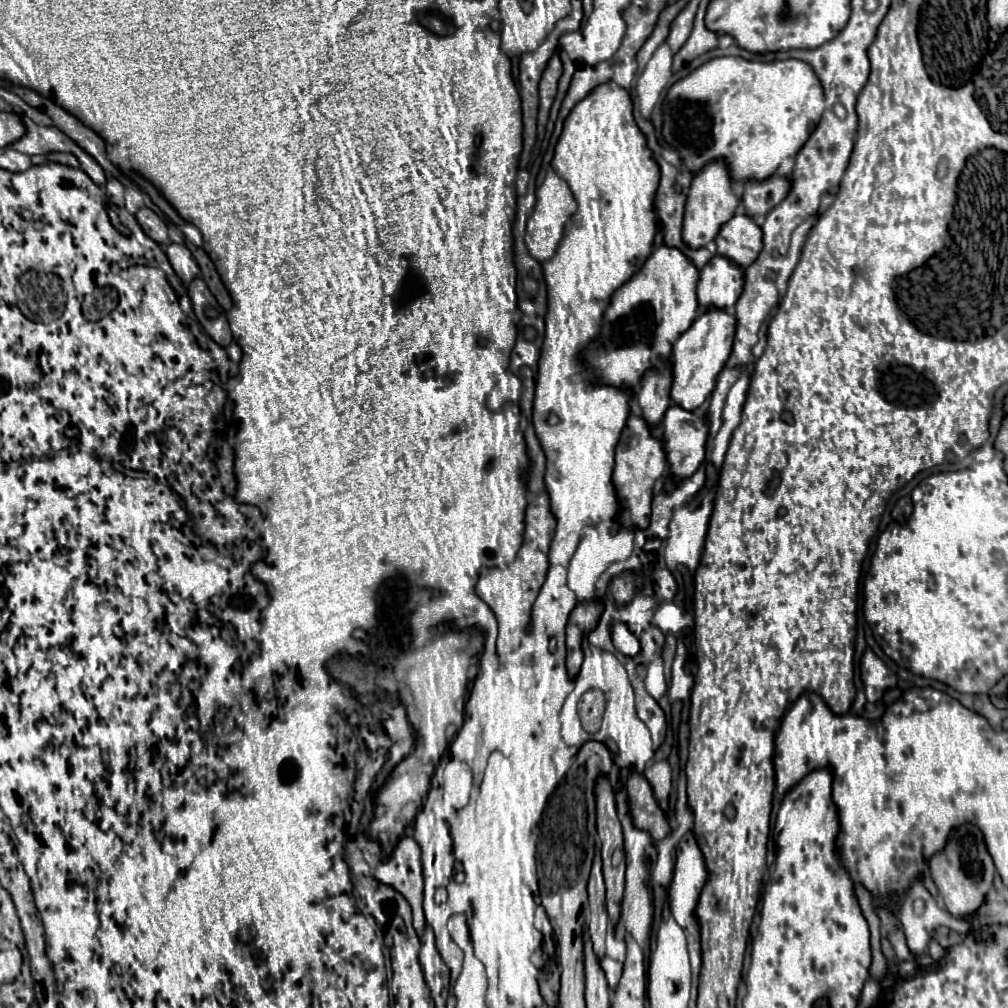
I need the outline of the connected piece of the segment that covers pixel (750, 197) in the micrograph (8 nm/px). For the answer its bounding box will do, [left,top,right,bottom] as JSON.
[742,177,790,217]

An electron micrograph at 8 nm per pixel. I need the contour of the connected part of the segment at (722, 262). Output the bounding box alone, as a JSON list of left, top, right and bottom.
[698,255,744,313]

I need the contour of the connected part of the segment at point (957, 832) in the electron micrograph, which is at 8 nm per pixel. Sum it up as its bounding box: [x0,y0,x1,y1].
[928,823,996,917]

